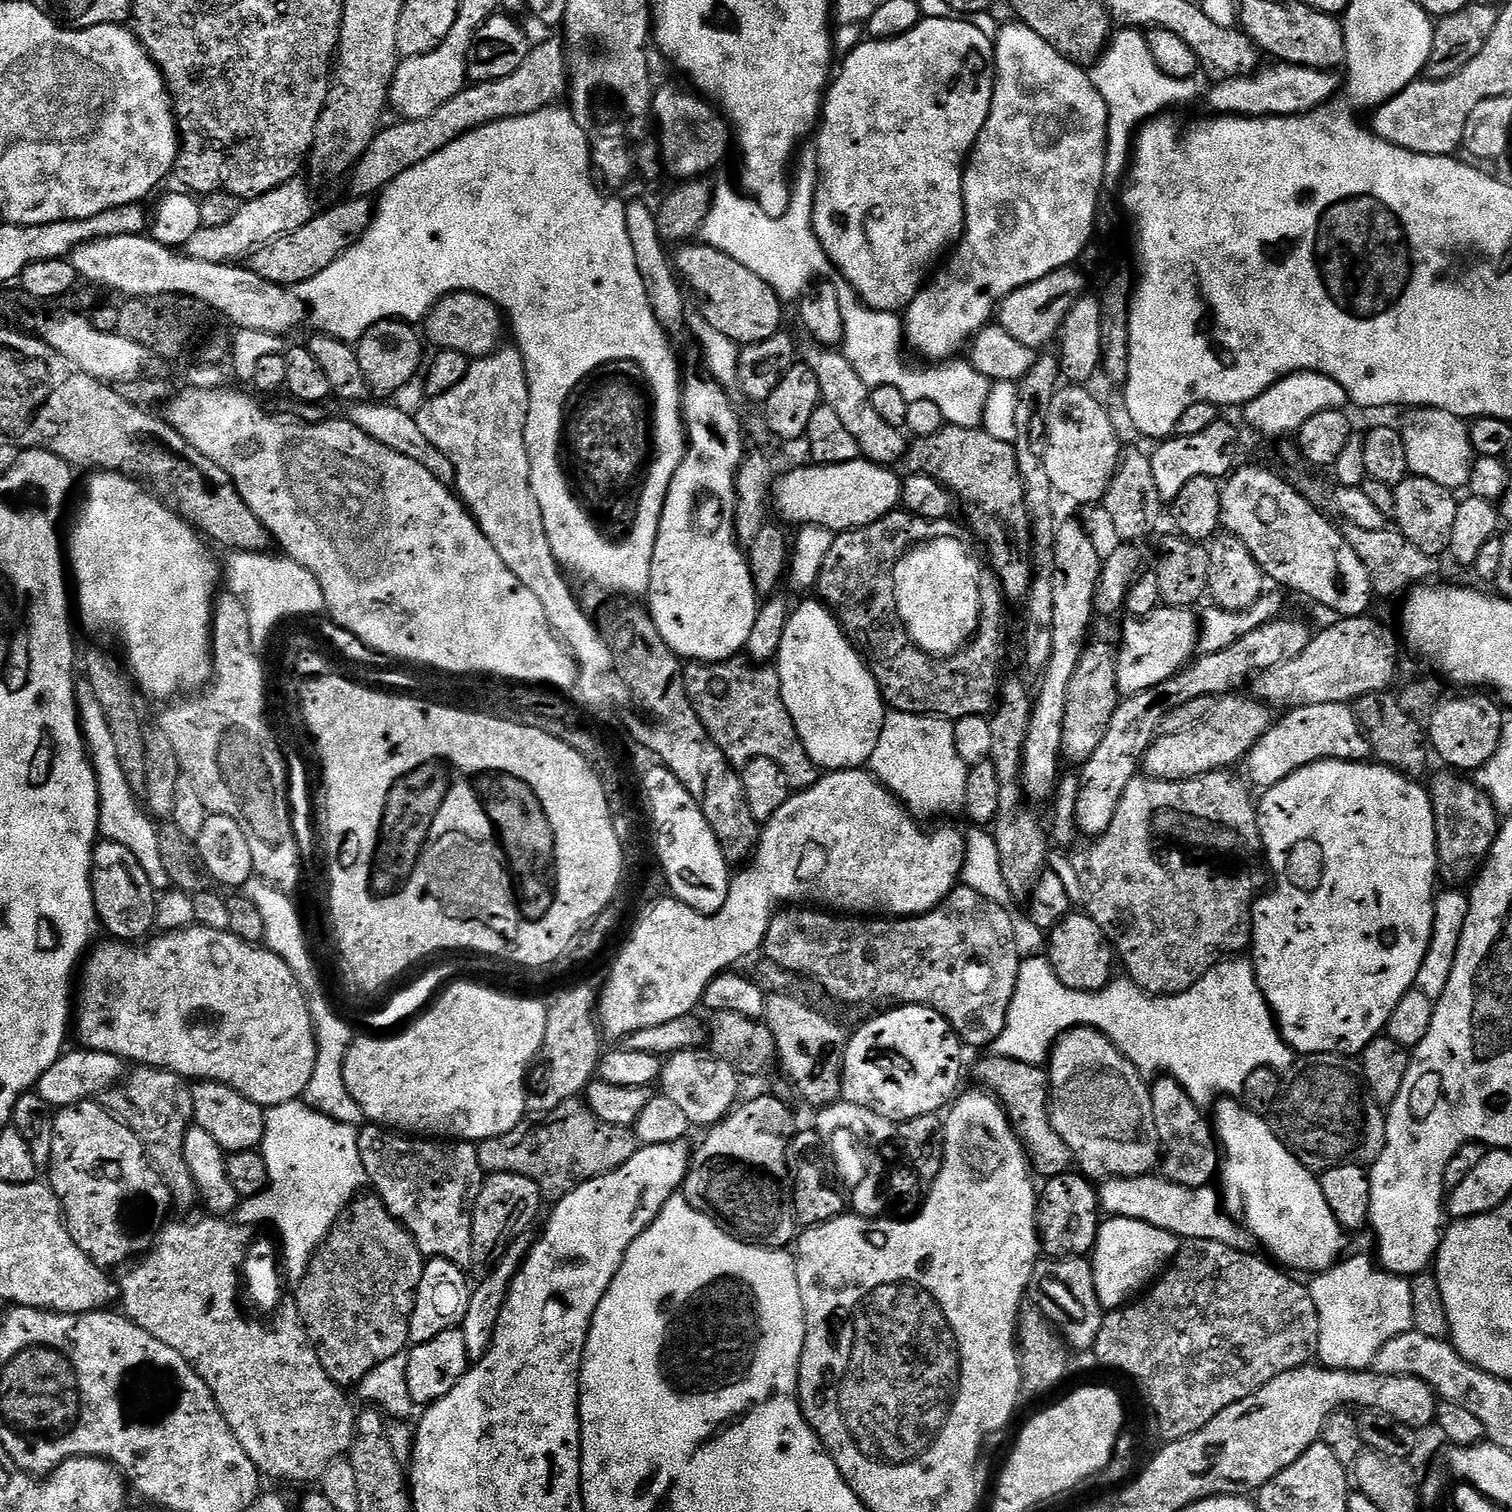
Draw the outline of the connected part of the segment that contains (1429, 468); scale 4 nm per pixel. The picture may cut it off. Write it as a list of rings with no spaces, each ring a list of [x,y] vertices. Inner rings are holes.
[[[1437,408],[1409,409],[1404,416],[1403,422],[1400,422],[1400,429],[1406,447],[1409,473],[1427,478],[1455,492],[1461,491],[1460,488],[1465,489],[1470,483],[1474,461],[1469,425],[1461,417]],[[1439,446],[1440,458],[1437,452]]]

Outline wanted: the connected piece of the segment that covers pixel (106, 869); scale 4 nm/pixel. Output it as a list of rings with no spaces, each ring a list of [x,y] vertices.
[[[106,839],[97,843],[92,851],[92,893],[97,921],[103,931],[104,928],[108,931],[109,937],[121,942],[140,942],[149,935],[148,931],[153,931],[158,892],[152,887],[150,878],[146,878],[142,862],[138,862],[126,846],[118,846],[118,842]]]

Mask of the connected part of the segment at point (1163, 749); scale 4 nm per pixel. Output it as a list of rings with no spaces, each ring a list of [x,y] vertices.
[[[1229,694],[1215,701],[1212,713],[1196,725],[1176,734],[1157,735],[1146,750],[1142,772],[1154,780],[1193,780],[1211,772],[1231,769],[1245,759],[1258,738],[1274,723],[1273,709],[1245,694]]]

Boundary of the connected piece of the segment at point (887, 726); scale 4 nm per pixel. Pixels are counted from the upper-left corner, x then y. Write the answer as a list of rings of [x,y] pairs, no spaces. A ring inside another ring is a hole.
[[[889,711],[870,761],[870,771],[917,818],[944,816],[964,808],[969,766],[958,756],[953,721]]]

